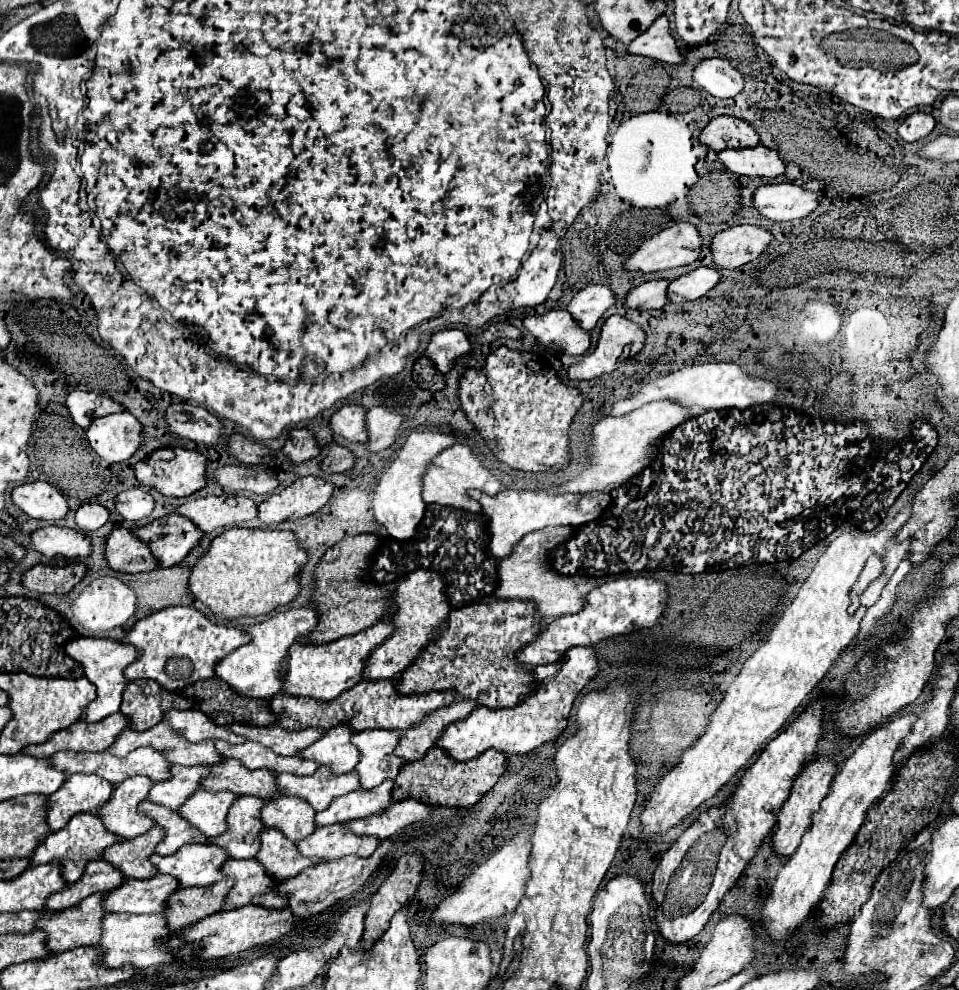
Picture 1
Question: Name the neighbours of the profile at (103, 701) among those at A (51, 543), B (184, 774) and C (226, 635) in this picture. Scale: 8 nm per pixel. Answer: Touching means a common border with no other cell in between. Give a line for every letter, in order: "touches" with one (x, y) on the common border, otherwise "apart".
A: apart
B: apart
C: touches (133, 661)

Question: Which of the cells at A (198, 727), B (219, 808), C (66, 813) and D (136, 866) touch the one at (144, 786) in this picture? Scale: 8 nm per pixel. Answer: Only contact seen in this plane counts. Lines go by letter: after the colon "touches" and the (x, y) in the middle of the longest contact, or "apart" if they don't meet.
A: apart
B: apart
C: touches (109, 801)
D: touches (140, 834)

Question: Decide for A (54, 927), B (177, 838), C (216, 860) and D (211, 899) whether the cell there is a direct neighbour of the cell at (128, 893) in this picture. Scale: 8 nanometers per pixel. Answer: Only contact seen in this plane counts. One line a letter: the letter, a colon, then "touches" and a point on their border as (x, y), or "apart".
A: touches (104, 904)
B: apart
C: touches (173, 876)
D: touches (169, 897)

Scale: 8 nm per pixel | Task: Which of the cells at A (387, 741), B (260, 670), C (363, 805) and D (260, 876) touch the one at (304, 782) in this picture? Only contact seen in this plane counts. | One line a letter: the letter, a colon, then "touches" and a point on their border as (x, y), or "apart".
A: touches (359, 777)
B: apart
C: touches (337, 797)
D: apart

